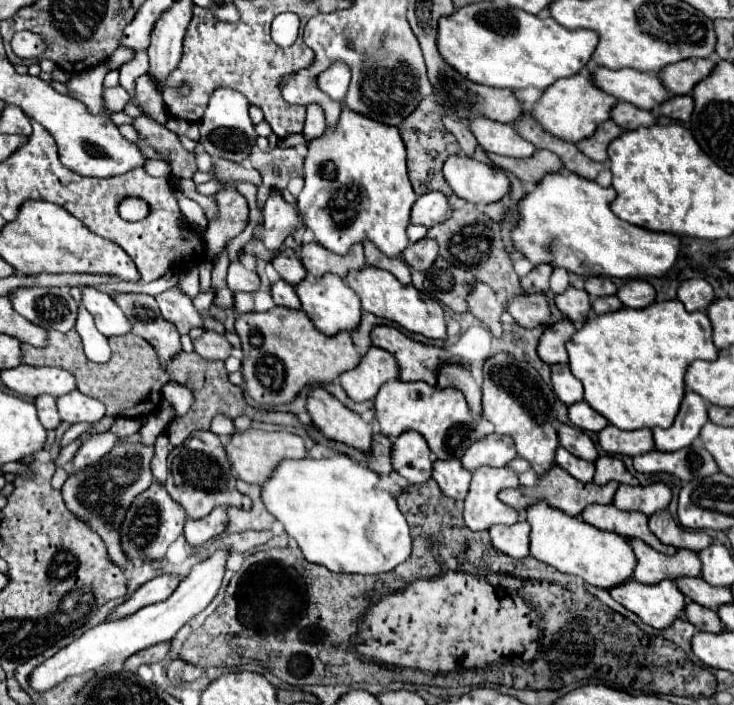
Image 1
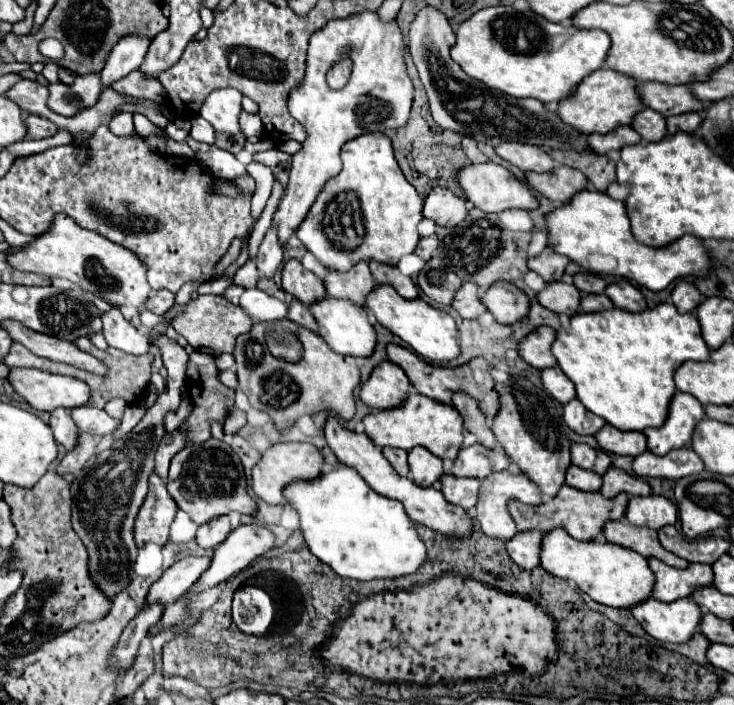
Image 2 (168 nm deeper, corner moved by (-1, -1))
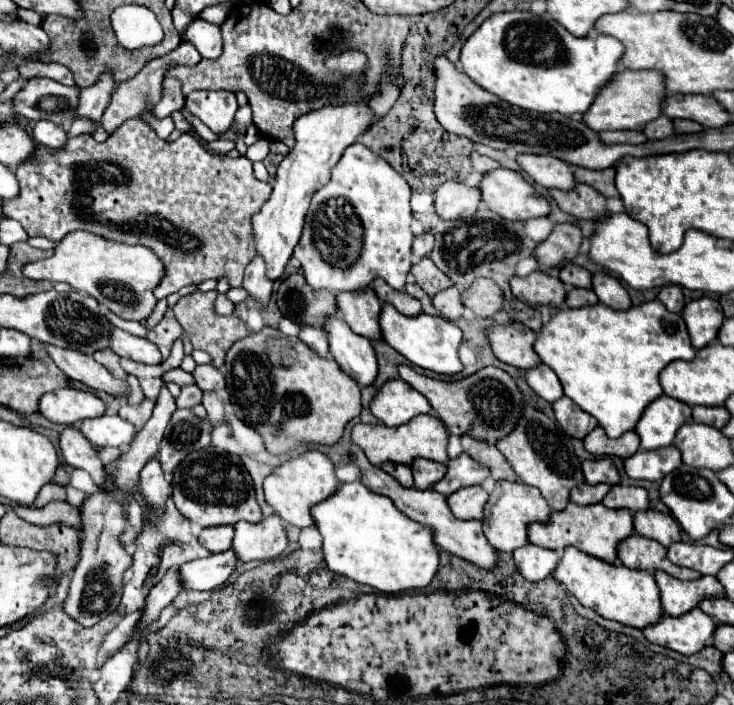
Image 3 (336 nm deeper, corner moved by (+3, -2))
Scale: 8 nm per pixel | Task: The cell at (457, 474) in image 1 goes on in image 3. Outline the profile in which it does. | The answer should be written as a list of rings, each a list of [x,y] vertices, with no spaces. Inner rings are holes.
[[[464,487],[448,497],[448,505],[458,519],[484,519],[484,505],[488,501],[488,493],[476,487]]]

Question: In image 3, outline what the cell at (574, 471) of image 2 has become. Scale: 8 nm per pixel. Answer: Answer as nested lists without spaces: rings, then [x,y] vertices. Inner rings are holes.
[[[584,483],[582,487],[572,489],[570,499],[576,505],[594,505],[594,503],[600,503],[608,491],[610,491],[610,485],[606,485],[606,483],[600,483],[600,485]]]

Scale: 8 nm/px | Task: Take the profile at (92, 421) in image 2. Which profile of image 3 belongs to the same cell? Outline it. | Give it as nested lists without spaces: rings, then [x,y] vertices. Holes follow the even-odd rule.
[[[118,415],[84,419],[80,431],[94,447],[124,447],[130,445],[136,435],[136,427]]]

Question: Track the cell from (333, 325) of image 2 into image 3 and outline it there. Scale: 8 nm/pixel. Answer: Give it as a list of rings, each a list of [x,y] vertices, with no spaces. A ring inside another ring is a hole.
[[[332,317],[326,321],[328,341],[330,341],[330,353],[360,387],[372,385],[378,375],[378,363],[376,353],[372,349],[372,343],[356,335],[340,317]]]

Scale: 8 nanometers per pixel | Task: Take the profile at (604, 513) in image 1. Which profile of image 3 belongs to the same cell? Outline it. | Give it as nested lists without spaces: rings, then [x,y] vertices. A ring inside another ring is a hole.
[[[636,533],[620,543],[618,559],[622,561],[624,567],[650,571],[650,573],[664,571],[676,579],[682,579],[682,581],[694,581],[694,579],[702,577],[698,571],[674,565],[666,555],[666,547],[662,547],[660,543],[656,543],[652,539],[644,539]]]

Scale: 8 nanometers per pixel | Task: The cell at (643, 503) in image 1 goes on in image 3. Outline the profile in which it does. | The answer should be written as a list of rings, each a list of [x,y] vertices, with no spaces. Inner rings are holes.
[[[652,509],[634,513],[634,531],[646,539],[662,543],[664,547],[680,541],[680,525],[674,521],[674,517]]]

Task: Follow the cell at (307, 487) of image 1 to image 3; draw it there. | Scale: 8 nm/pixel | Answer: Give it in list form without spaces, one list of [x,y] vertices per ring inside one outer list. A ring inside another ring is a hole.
[[[342,483],[332,497],[312,507],[312,517],[324,537],[324,559],[338,575],[346,575],[352,581],[370,585],[382,593],[400,593],[428,587],[438,573],[440,553],[434,543],[434,531],[422,523],[412,521],[402,511],[398,511],[386,495],[370,491],[362,483]]]

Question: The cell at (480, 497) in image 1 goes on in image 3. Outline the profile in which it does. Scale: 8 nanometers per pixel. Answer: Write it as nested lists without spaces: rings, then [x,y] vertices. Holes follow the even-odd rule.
[[[498,481],[488,503],[486,503],[486,515],[484,515],[484,535],[488,543],[504,553],[512,553],[518,547],[524,547],[528,543],[528,525],[530,523],[546,523],[552,509],[546,503],[546,499],[540,495],[536,487],[524,485],[524,483],[510,483],[510,481]]]

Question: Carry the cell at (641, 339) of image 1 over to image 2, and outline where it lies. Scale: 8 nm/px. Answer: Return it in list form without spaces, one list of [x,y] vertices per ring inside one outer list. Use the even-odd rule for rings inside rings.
[[[658,304],[644,312],[626,312],[620,308],[576,314],[570,320],[570,330],[558,330],[552,352],[564,374],[576,384],[578,400],[594,414],[602,416],[618,430],[660,428],[668,418],[668,406],[676,392],[674,372],[686,360],[708,360],[710,348],[700,334],[700,322],[694,314],[680,314],[674,304]]]

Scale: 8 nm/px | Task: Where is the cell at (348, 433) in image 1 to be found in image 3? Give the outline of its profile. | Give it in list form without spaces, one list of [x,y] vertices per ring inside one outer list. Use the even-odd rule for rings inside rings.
[[[358,451],[358,455],[354,455],[352,459],[358,463],[358,467],[360,467],[360,471],[362,471],[362,483],[364,483],[370,491],[388,495],[388,497],[392,499],[392,503],[394,503],[404,515],[408,515],[410,519],[414,519],[414,521],[418,521],[418,523],[428,525],[428,527],[434,529],[436,545],[438,545],[440,549],[444,549],[444,551],[448,551],[448,553],[452,553],[452,555],[458,555],[460,559],[466,559],[466,561],[478,565],[478,567],[482,567],[482,569],[486,569],[486,571],[490,571],[490,569],[494,569],[494,567],[498,565],[498,551],[492,549],[490,543],[486,541],[486,537],[484,537],[484,533],[482,533],[482,523],[480,523],[480,521],[476,521],[476,519],[472,519],[472,521],[460,521],[460,519],[456,519],[456,517],[452,515],[448,503],[446,503],[446,497],[440,495],[440,493],[436,493],[434,489],[424,489],[424,491],[420,491],[420,489],[416,489],[416,487],[414,487],[414,489],[402,487],[400,483],[396,483],[394,477],[390,477],[388,473],[384,473],[380,467],[374,467],[372,463],[368,463],[368,459],[366,459],[366,455],[364,455],[362,451]]]

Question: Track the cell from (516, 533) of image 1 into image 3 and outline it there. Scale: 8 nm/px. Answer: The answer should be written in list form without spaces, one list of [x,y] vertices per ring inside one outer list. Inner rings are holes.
[[[536,545],[520,547],[512,555],[520,573],[534,583],[550,577],[552,571],[556,569],[556,563],[560,561],[558,551],[546,551],[544,547],[536,547]]]

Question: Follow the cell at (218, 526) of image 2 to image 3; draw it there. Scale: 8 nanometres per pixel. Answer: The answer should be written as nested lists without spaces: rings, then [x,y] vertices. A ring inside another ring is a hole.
[[[222,525],[222,527],[208,527],[200,533],[200,545],[204,545],[210,553],[222,553],[232,547],[234,539],[234,527]]]

